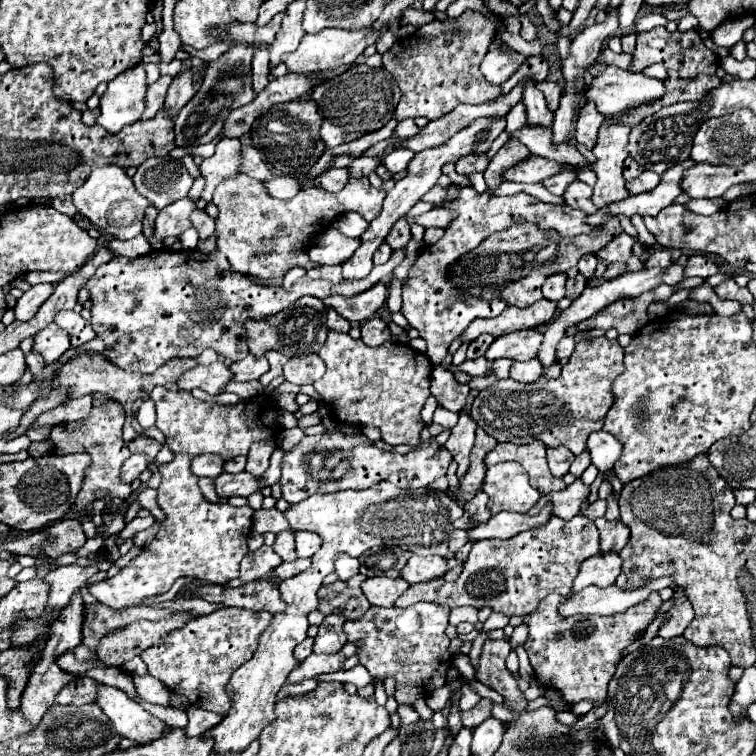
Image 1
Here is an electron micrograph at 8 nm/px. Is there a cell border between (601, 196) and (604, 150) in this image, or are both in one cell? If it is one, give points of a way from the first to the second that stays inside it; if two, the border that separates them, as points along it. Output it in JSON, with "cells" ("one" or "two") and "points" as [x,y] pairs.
{"cells":"one","points":[[613,158]]}

